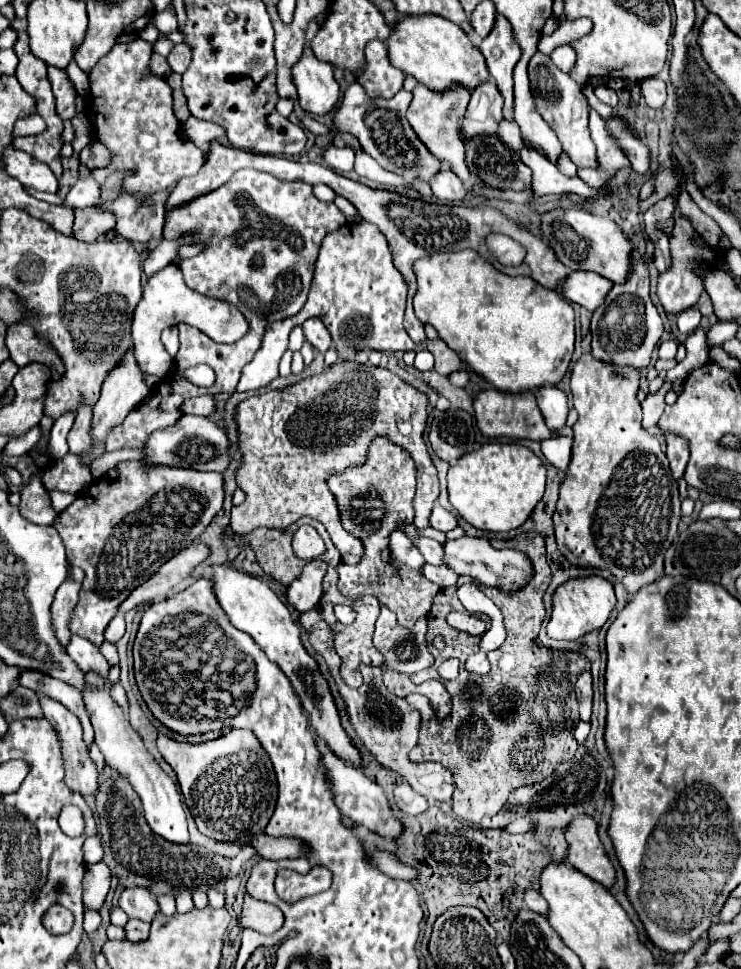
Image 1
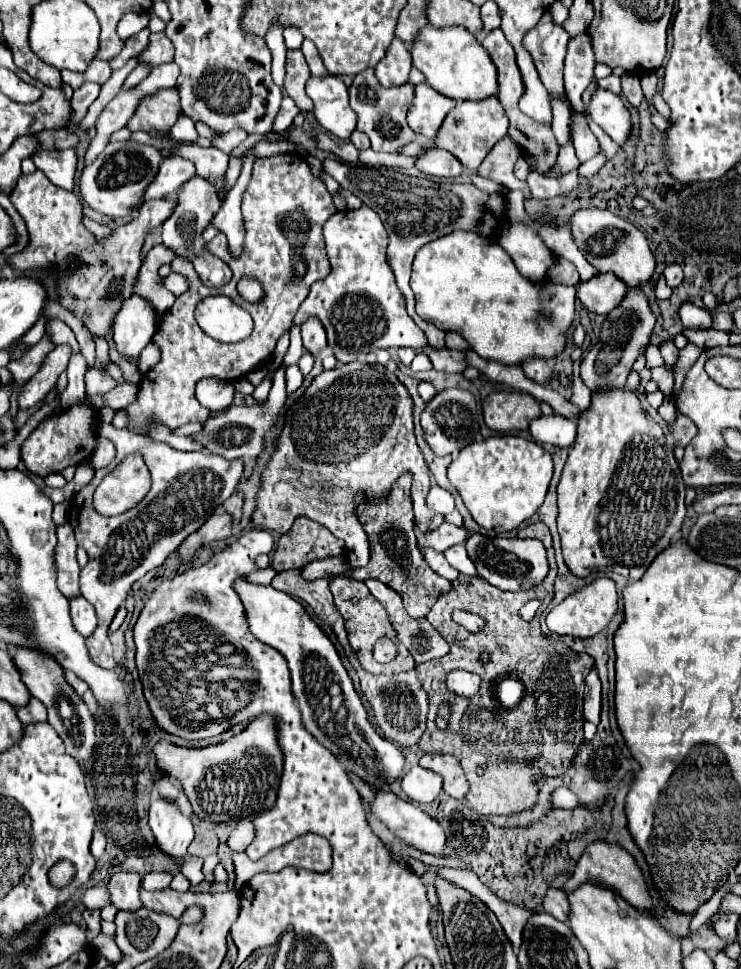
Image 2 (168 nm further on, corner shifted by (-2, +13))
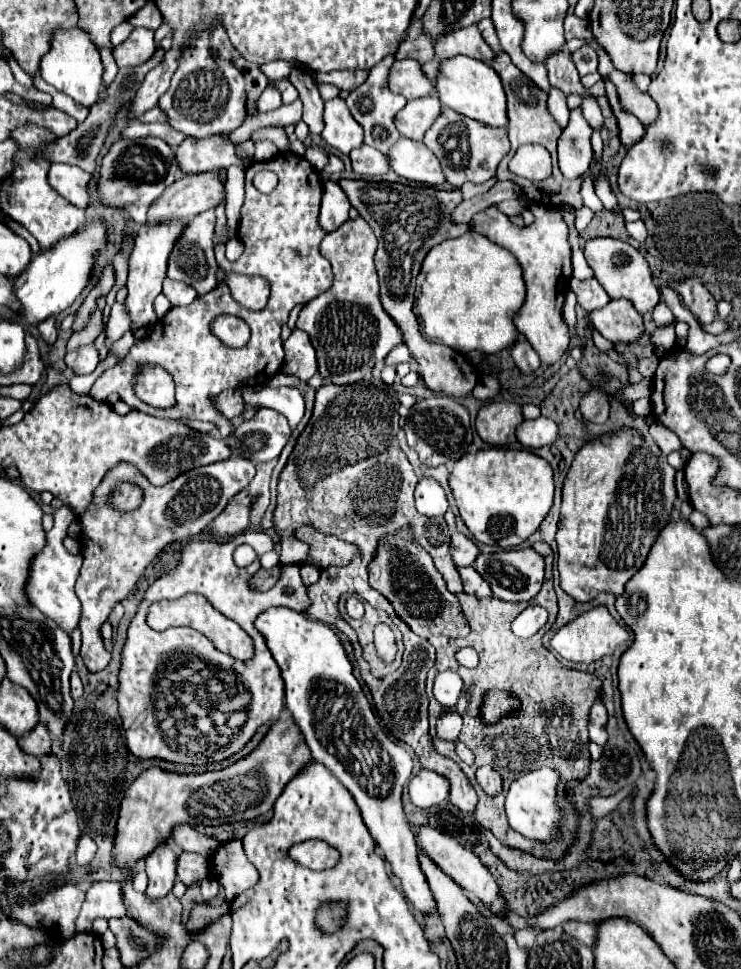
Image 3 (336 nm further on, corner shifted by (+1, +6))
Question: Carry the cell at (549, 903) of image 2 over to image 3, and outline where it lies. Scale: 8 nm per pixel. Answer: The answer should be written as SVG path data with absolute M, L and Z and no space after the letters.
M567 921L567 923L563 923L563 929L565 929L565 933L569 933L577 941L581 941L583 945L587 945L587 947L595 945L595 933L597 933L595 925L587 925L581 921Z

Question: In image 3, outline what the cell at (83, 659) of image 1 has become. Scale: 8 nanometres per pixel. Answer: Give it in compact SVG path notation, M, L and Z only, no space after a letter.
M67 507L55 511L55 527L47 533L45 547L31 559L29 577L25 583L25 597L31 601L31 605L35 605L47 617L57 619L63 629L67 629L67 633L71 633L79 623L79 599L75 595L75 581L83 563L83 557L71 555L63 545L63 539L67 537L67 527L75 519L75 515L71 515L69 511L71 509Z

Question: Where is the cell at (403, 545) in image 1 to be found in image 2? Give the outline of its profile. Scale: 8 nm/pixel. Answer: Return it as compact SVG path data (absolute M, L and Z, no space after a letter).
M444 522L432 532L420 532L416 528L416 538L418 538L418 548L420 550L432 548L432 550L440 552L440 550L446 550L454 544L464 544L464 540L468 538L468 532L464 528L458 528L458 526L452 526L452 524Z

